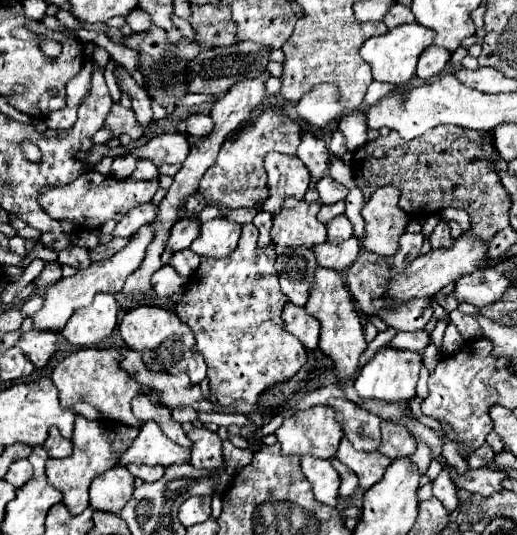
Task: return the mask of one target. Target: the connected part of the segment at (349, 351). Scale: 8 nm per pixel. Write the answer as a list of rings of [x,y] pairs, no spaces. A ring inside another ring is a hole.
[[[317,268],[315,284],[313,284],[313,290],[311,290],[311,296],[309,296],[309,302],[307,302],[305,310],[307,310],[307,314],[315,316],[321,322],[319,350],[333,360],[337,384],[343,388],[347,400],[351,400],[357,406],[369,410],[371,414],[377,414],[381,420],[397,422],[397,418],[401,418],[401,414],[405,414],[405,410],[409,410],[409,402],[405,402],[405,406],[389,406],[389,402],[373,402],[373,400],[361,402],[361,398],[357,398],[357,392],[353,390],[353,382],[349,378],[357,372],[357,368],[359,368],[359,356],[367,350],[367,342],[365,342],[365,336],[363,336],[361,318],[355,312],[355,304],[351,300],[351,294],[349,294],[349,290],[345,288],[341,276],[335,270]]]

